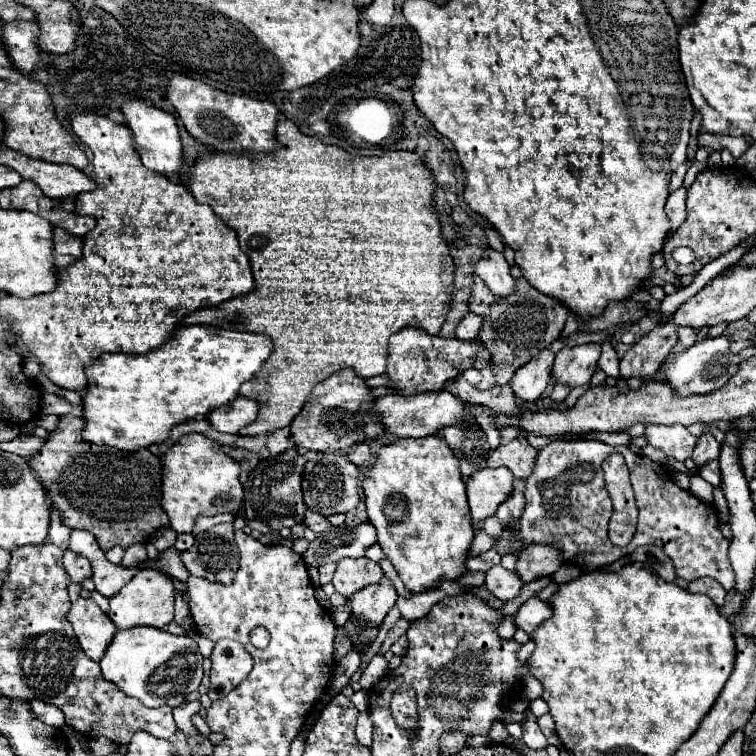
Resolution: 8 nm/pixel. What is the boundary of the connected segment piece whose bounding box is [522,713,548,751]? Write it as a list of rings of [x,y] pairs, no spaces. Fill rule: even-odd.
[[[528,713],[528,719],[522,723],[522,729],[524,729],[524,737],[522,737],[522,741],[526,743],[528,749],[536,751],[536,749],[544,749],[544,747],[548,745],[546,737],[542,735],[540,727],[536,725],[536,717],[534,717],[532,713]]]

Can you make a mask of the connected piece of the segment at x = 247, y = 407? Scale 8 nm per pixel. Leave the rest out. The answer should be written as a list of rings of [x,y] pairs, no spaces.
[[[236,397],[236,401],[232,401],[232,405],[210,411],[208,421],[212,423],[214,429],[218,429],[222,433],[238,435],[242,427],[256,421],[258,409],[260,409],[260,405],[256,401],[252,401],[250,397]]]

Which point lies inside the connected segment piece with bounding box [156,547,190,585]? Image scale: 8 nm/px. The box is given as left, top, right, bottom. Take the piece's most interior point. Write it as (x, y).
(170, 562)

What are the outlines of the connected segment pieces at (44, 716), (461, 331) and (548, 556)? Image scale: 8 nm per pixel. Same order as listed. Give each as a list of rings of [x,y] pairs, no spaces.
[[[32,701],[30,709],[32,709],[34,717],[38,721],[46,723],[46,725],[52,725],[52,727],[62,727],[64,725],[64,715],[54,705],[48,705],[44,701]]]
[[[468,313],[468,317],[462,319],[462,323],[456,329],[458,339],[476,339],[480,329],[484,325],[484,317],[478,317],[476,313]]]
[[[530,545],[520,551],[516,571],[524,583],[530,583],[538,577],[556,573],[558,567],[562,565],[562,561],[564,561],[564,557],[562,557],[560,549],[556,549],[552,545]]]

